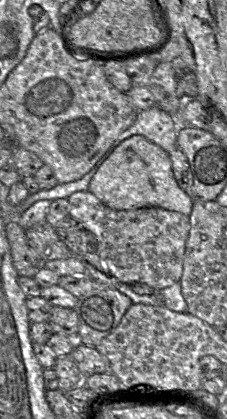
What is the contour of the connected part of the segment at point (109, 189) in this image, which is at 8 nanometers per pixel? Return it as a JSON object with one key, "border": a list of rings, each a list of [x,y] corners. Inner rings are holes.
{"border":[[[141,135],[129,137],[113,150],[92,177],[88,190],[113,210],[157,207],[189,216],[194,201],[178,186],[169,154]]]}

